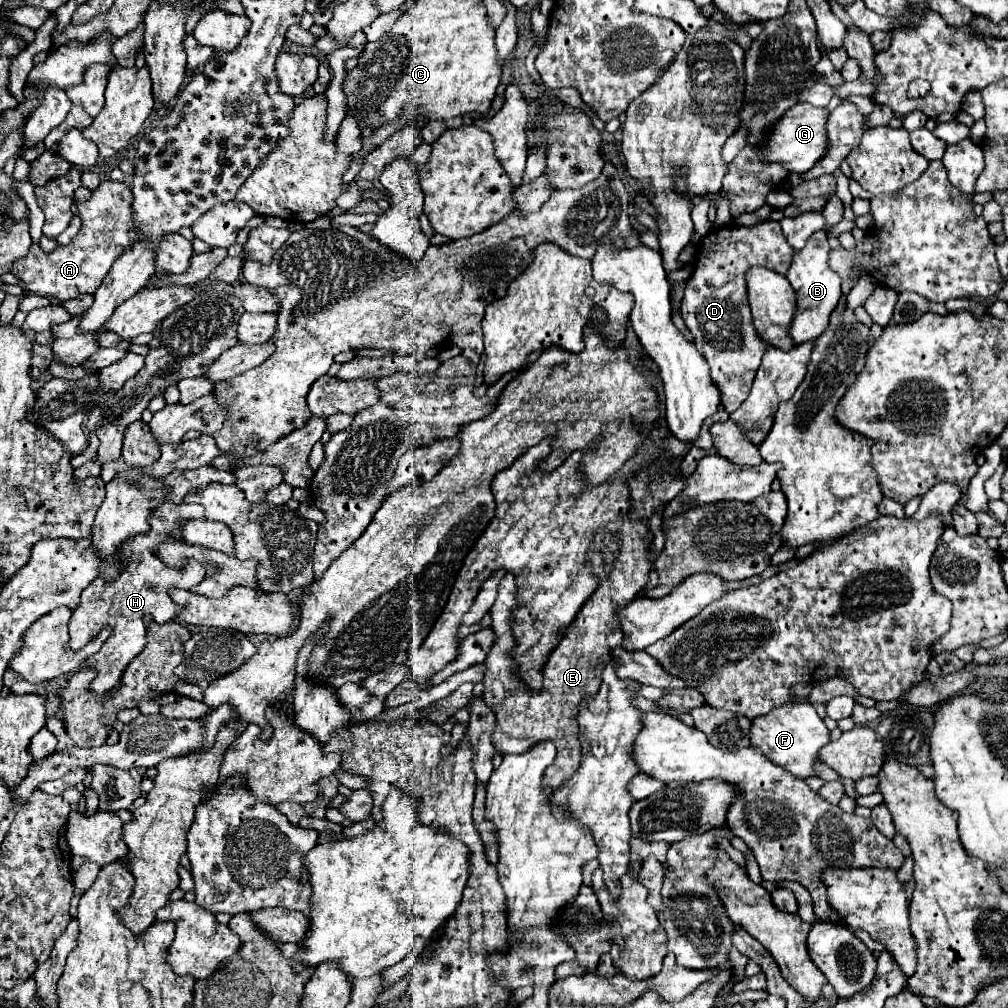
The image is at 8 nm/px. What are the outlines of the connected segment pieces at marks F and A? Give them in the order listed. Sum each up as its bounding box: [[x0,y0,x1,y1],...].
[[749,702,829,778],[11,180,141,302]]

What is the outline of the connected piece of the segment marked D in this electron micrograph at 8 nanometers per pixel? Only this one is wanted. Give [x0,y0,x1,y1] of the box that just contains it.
[681,220,793,412]

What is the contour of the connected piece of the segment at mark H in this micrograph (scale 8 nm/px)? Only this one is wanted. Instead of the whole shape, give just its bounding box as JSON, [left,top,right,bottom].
[67,502,205,696]

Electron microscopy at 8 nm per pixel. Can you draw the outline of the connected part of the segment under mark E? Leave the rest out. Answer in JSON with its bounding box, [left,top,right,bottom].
[483,514,653,792]

